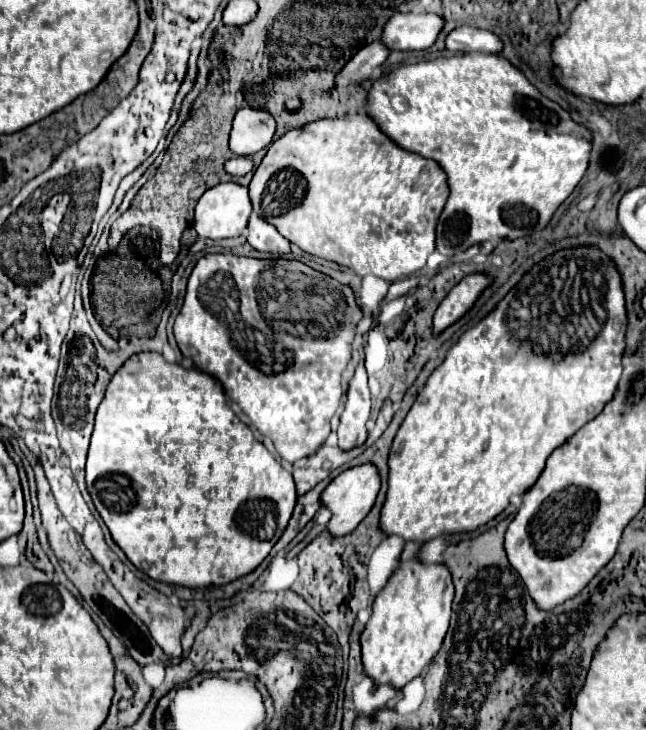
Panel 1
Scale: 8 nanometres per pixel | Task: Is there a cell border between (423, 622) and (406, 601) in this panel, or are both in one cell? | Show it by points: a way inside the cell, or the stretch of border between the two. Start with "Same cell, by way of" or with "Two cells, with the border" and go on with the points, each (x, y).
Same cell, by way of (413, 613)

